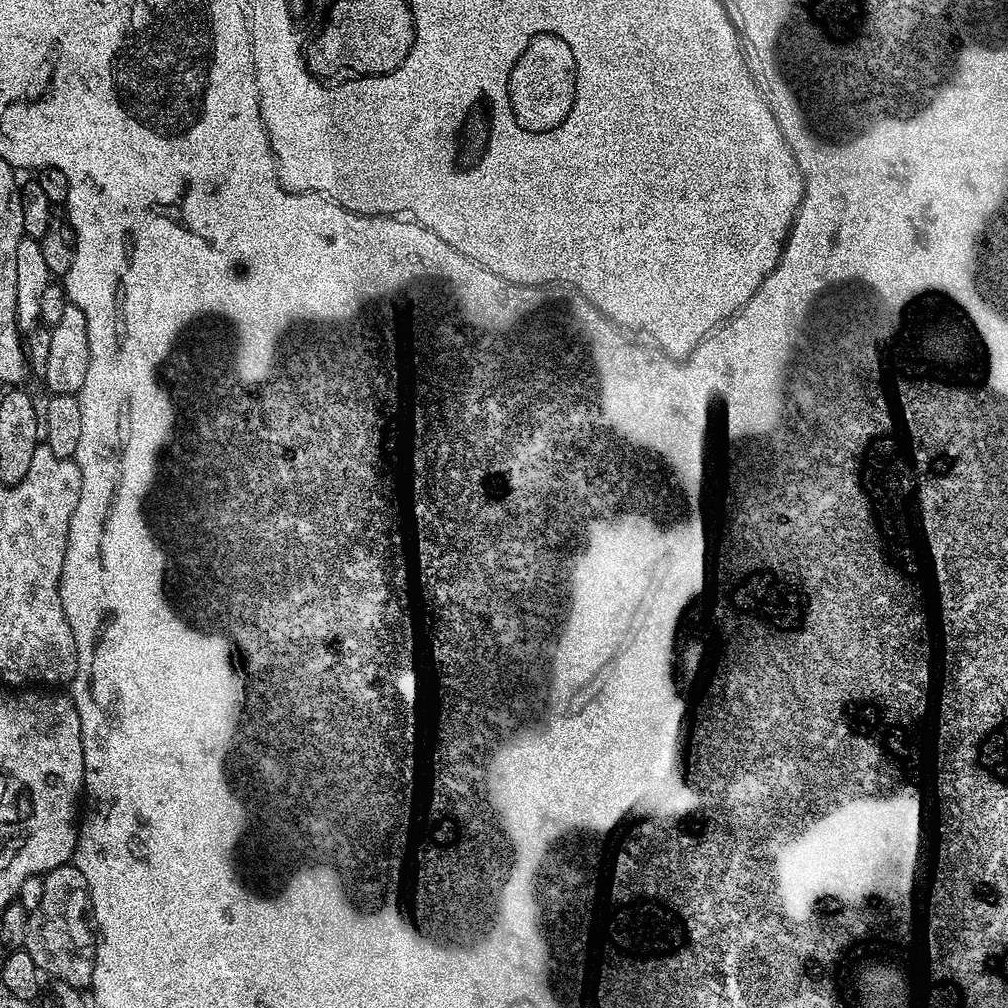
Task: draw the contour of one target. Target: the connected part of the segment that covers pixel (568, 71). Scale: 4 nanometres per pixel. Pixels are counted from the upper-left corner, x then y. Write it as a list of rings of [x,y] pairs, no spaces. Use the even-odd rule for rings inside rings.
[[[537,30],[534,36],[527,40],[528,48],[522,54],[520,62],[512,67],[514,79],[517,82],[523,81],[528,72],[532,79],[533,88],[528,88],[523,92],[519,87],[512,92],[513,98],[520,100],[521,105],[528,106],[528,120],[526,127],[528,130],[539,132],[544,128],[554,126],[570,108],[572,102],[572,92],[576,90],[576,54],[570,46],[570,42],[553,30]]]

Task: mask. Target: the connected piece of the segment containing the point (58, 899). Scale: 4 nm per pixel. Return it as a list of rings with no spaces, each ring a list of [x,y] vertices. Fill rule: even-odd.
[[[69,862],[43,876],[44,893],[37,911],[31,913],[27,922],[26,938],[23,951],[30,954],[34,964],[48,977],[54,977],[59,983],[68,984],[72,988],[86,990],[91,987],[93,966],[95,964],[96,934],[89,918],[91,900],[88,894],[88,883],[75,863]]]

